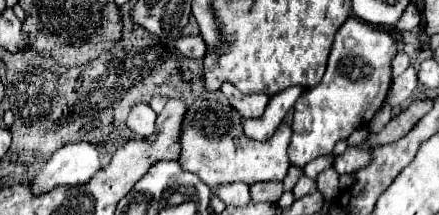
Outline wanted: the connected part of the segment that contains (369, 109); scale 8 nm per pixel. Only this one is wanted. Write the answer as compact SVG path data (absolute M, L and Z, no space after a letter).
M349 17L337 31L323 81L307 89L295 103L293 139L289 145L291 165L305 167L309 161L333 151L335 143L345 141L355 129L367 125L381 109L391 83L391 63L397 55L395 39L357 17Z

